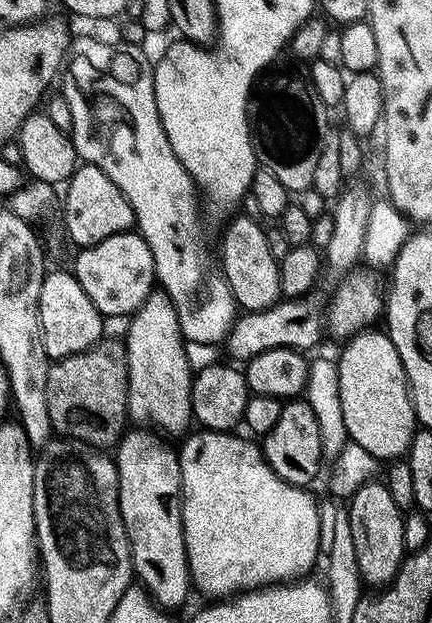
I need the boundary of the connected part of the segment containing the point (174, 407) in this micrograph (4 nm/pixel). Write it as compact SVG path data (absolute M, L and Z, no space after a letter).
M153 290L147 295L147 300L130 317L131 325L127 328L125 343L127 345L127 415L136 425L150 426L168 437L175 436L178 432L188 431L187 423L192 423L191 415L191 382L193 367L187 361L187 352L183 331L177 318L177 310L173 302L162 290Z

